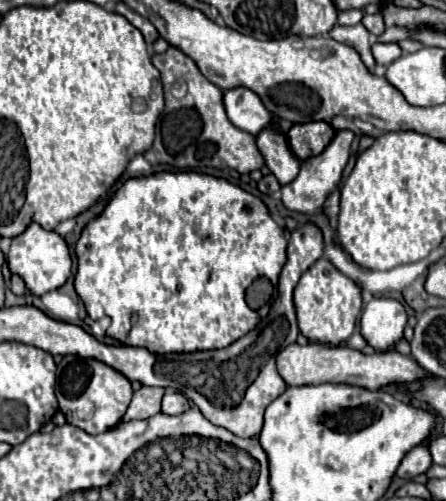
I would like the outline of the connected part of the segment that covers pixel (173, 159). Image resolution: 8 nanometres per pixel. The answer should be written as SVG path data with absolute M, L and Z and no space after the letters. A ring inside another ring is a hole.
M168 46L166 52L152 54L152 64L162 74L164 98L166 98L166 108L158 122L158 136L156 136L152 148L144 154L144 158L152 166L168 164L178 170L188 170L188 168L194 170L200 166L210 166L210 168L218 168L218 170L234 168L242 174L260 170L264 166L264 156L260 154L254 136L236 128L228 120L224 102L222 102L224 92L200 74L200 70L192 58L188 58L176 46ZM180 80L186 84L186 94L182 98L176 98L172 94L172 88Z

